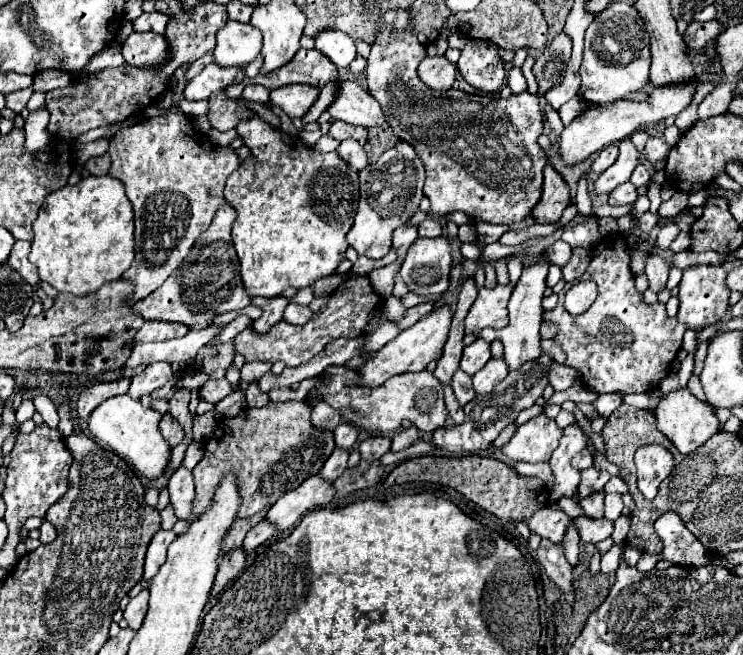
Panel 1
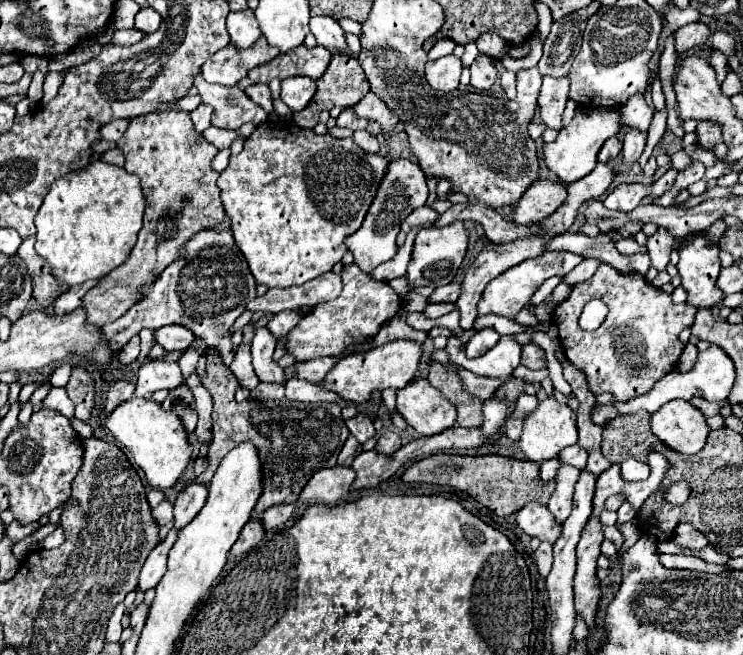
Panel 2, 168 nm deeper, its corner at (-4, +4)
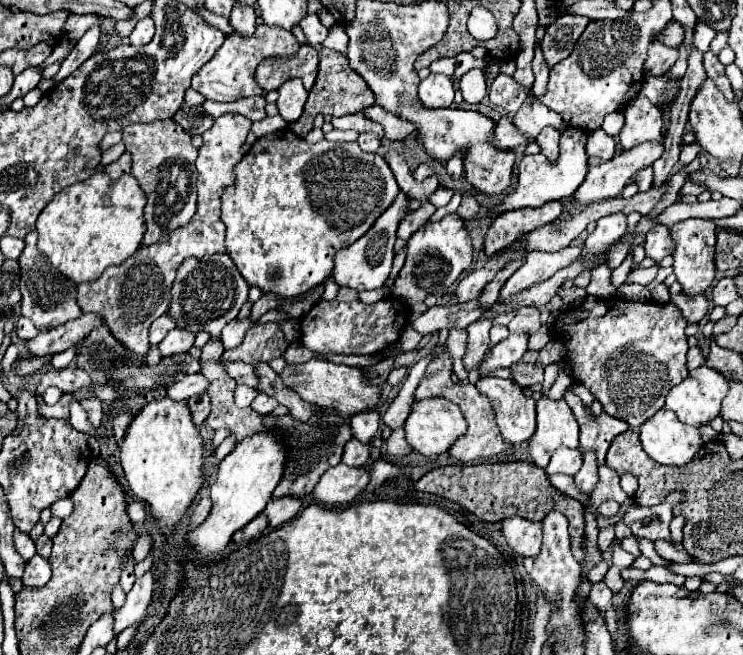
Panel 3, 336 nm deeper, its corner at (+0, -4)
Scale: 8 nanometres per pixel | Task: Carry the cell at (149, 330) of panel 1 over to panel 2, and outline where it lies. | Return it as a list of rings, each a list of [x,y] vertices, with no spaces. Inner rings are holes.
[[[166,325],[156,329],[154,337],[166,351],[182,351],[192,343],[194,333],[190,333],[190,329],[182,329],[182,325]]]

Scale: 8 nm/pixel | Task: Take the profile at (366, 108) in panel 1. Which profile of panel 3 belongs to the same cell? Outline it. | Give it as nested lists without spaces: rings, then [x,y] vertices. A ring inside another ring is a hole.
[[[380,105],[368,107],[368,109],[364,111],[364,115],[366,115],[368,119],[372,119],[372,121],[378,121],[378,123],[384,127],[386,137],[388,137],[390,141],[404,141],[406,137],[410,137],[410,135],[416,131],[416,125],[414,125],[414,123],[410,123],[410,121],[406,121],[406,119],[402,119],[402,117],[392,115],[390,111],[382,109]]]

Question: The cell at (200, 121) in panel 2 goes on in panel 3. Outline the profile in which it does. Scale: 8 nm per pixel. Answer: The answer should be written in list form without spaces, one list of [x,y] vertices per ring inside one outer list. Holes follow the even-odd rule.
[[[186,103],[182,105],[182,109],[178,111],[178,115],[172,117],[180,127],[186,127],[190,135],[202,135],[204,131],[208,131],[214,125],[214,117],[208,115],[204,111],[202,105],[198,107],[188,107]]]

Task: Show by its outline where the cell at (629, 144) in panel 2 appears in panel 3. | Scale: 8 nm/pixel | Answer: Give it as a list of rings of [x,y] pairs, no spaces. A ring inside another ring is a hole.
[[[638,93],[630,105],[624,107],[624,127],[620,131],[620,145],[632,149],[644,141],[662,141],[662,113],[648,101],[646,95]]]

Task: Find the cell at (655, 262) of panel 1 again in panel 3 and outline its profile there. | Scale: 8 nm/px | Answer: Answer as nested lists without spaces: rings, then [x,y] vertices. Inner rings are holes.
[[[654,225],[650,233],[646,233],[646,257],[660,263],[666,255],[672,255],[674,241],[666,225]]]

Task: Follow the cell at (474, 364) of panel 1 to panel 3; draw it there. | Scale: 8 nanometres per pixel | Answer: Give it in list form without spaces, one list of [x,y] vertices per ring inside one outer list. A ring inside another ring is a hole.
[[[480,319],[480,321],[474,321],[466,327],[468,329],[468,353],[464,357],[466,369],[472,369],[482,359],[484,351],[488,349],[488,345],[490,345],[490,339],[488,339],[490,327],[492,327],[490,319]]]

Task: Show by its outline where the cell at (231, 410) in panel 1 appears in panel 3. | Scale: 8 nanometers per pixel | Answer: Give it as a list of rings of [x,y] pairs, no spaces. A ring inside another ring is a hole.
[[[238,385],[236,387],[236,405],[238,407],[250,407],[250,403],[256,399],[256,391],[252,387],[246,385]]]

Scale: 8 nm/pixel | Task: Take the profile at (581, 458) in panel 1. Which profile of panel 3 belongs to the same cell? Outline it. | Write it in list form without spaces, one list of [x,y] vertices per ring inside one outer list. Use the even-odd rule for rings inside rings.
[[[558,447],[546,465],[546,473],[564,473],[576,475],[582,465],[582,453],[570,447]]]

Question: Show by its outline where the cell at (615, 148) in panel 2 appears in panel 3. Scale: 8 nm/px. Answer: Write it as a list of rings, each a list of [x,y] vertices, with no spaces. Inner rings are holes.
[[[596,129],[588,135],[586,141],[586,155],[588,165],[602,165],[604,161],[610,161],[616,153],[616,141],[606,135],[602,129]]]

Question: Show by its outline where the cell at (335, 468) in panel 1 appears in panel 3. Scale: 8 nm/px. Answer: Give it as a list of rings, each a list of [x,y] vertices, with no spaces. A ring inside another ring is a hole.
[[[350,439],[344,447],[342,463],[348,467],[364,467],[370,457],[370,445],[360,443],[358,439]]]

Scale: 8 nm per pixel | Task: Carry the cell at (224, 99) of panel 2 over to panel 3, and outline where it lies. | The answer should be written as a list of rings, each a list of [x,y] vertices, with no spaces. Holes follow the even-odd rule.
[[[226,113],[214,121],[214,127],[202,135],[202,147],[198,149],[196,169],[196,191],[198,191],[198,207],[194,217],[166,237],[166,241],[158,241],[158,245],[148,245],[138,249],[128,257],[126,263],[118,267],[106,269],[98,281],[80,283],[78,285],[78,305],[84,313],[98,313],[108,325],[110,333],[136,355],[146,355],[150,341],[148,331],[150,325],[168,311],[170,307],[170,285],[174,283],[178,265],[182,265],[188,257],[204,257],[224,253],[224,233],[226,227],[220,219],[220,197],[222,189],[234,185],[234,165],[244,157],[242,145],[252,127],[252,121],[238,115]]]

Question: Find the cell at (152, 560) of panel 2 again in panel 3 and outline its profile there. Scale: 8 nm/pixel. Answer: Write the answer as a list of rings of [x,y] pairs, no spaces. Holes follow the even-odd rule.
[[[148,571],[144,577],[136,579],[132,591],[126,595],[126,601],[120,609],[112,611],[114,615],[114,637],[118,637],[124,629],[134,627],[144,621],[146,609],[152,601],[152,573]]]

